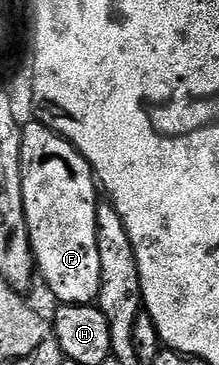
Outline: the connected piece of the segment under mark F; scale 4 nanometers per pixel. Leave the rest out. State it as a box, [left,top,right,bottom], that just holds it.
[21,122,101,306]

